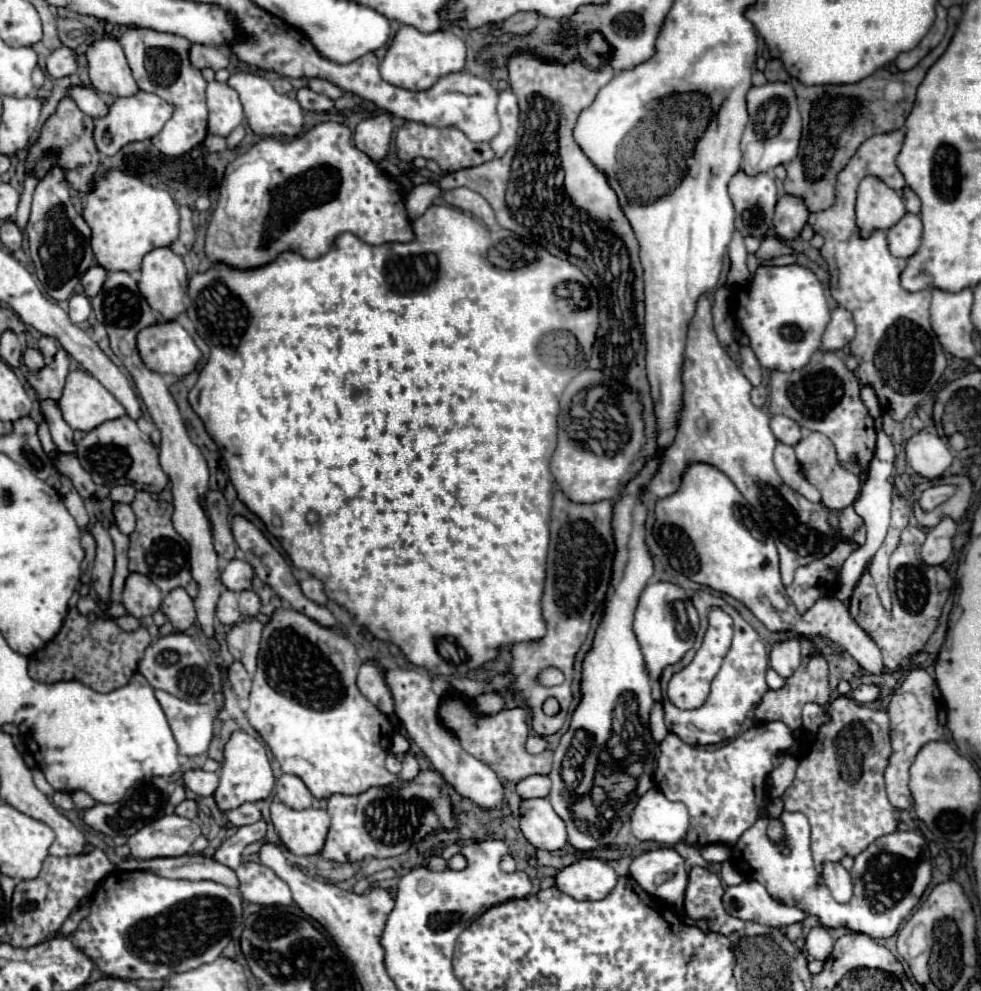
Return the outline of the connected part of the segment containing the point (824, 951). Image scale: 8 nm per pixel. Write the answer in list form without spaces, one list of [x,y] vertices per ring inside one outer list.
[[[811,930],[809,932],[809,942],[805,944],[805,950],[809,952],[809,956],[813,956],[815,960],[825,960],[831,950],[833,950],[833,940],[827,936],[827,932],[817,932]]]

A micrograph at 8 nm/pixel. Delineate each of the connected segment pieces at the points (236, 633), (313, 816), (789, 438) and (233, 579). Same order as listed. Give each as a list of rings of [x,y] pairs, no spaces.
[[[255,618],[237,622],[231,632],[227,634],[227,646],[229,652],[243,662],[245,670],[253,676],[257,668],[257,654],[259,654],[259,642],[261,642],[263,624]]]
[[[279,800],[271,804],[271,822],[281,842],[297,856],[311,856],[323,850],[329,830],[329,814],[323,808],[293,810]]]
[[[773,416],[771,418],[771,430],[773,430],[777,440],[781,440],[781,442],[785,442],[789,446],[795,446],[801,440],[799,424],[793,422],[787,416]]]
[[[233,558],[231,562],[227,562],[227,566],[221,572],[221,582],[223,586],[227,586],[233,592],[241,592],[241,590],[249,590],[251,588],[251,580],[253,580],[253,568],[249,562]]]

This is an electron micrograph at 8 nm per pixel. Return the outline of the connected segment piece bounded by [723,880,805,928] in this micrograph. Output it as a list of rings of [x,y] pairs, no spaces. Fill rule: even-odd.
[[[745,880],[737,886],[725,888],[723,904],[731,916],[741,918],[741,920],[753,920],[765,926],[785,928],[805,918],[803,910],[791,908],[771,898],[765,886],[755,880]]]

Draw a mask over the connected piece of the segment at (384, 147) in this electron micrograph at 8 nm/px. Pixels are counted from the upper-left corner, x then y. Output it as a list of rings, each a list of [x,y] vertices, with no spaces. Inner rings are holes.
[[[378,112],[373,118],[359,122],[355,128],[355,146],[363,150],[373,160],[383,160],[389,151],[391,133],[394,131],[392,117],[386,112]]]

